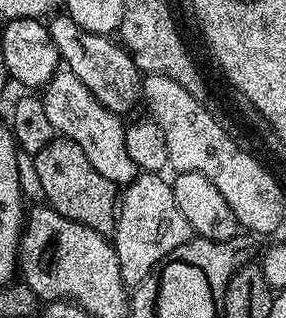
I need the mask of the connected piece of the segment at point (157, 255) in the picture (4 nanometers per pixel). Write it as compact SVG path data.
M161 173L138 174L137 178L124 188L119 199L117 221L111 232L111 242L119 259L119 273L126 287L130 289L142 283L153 272L154 267L165 260L167 253L179 249L179 245L183 245L191 237L187 217L183 217L183 213L179 213L179 205L175 205L173 184L164 177Z

